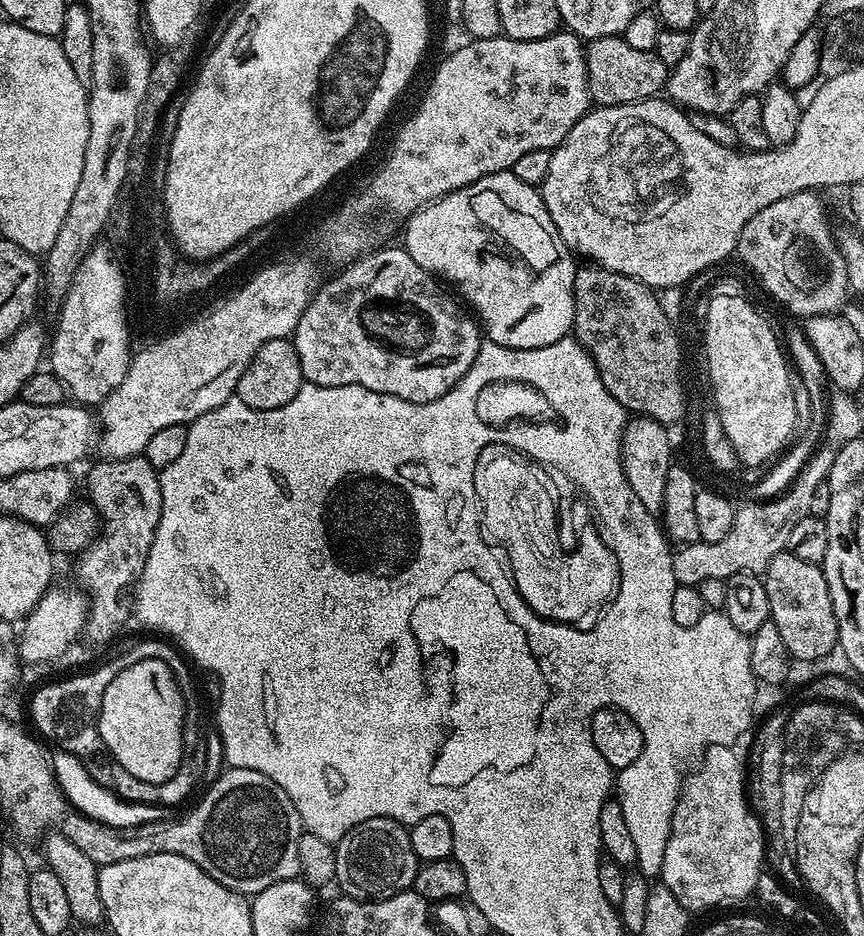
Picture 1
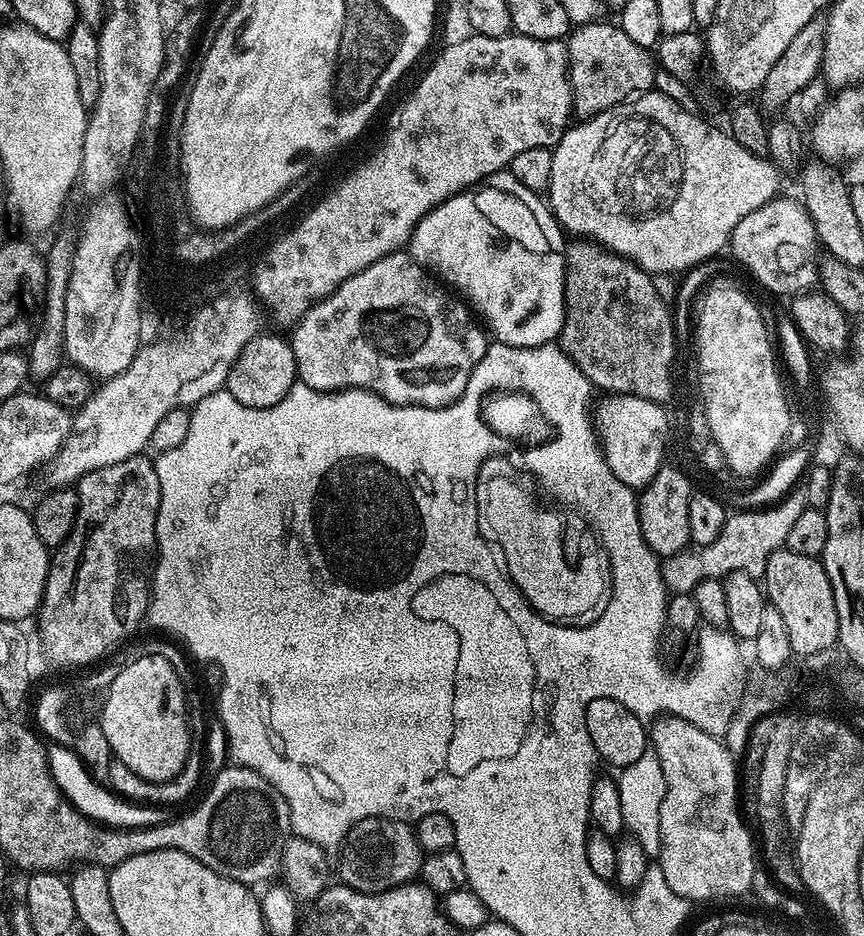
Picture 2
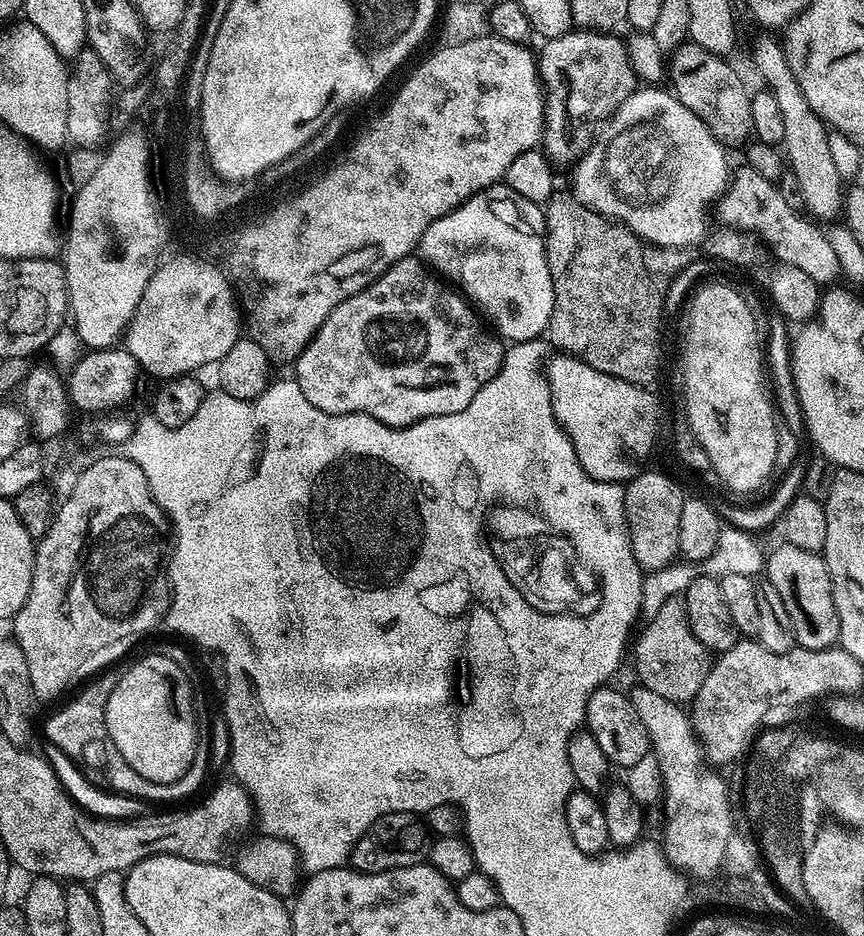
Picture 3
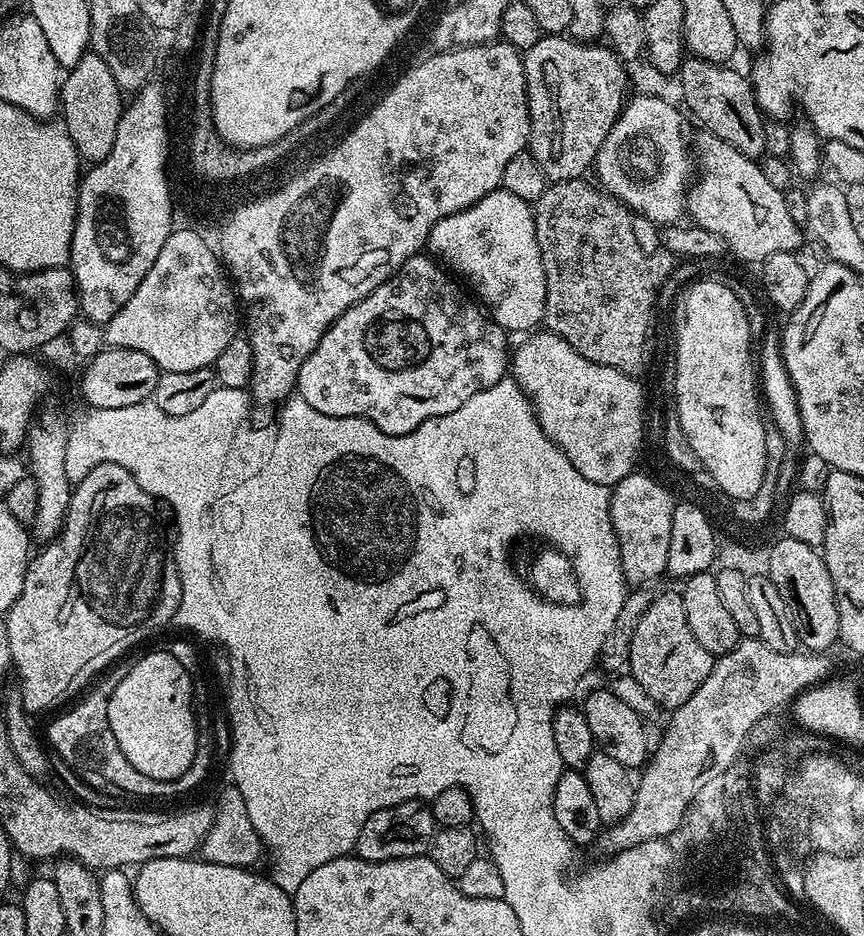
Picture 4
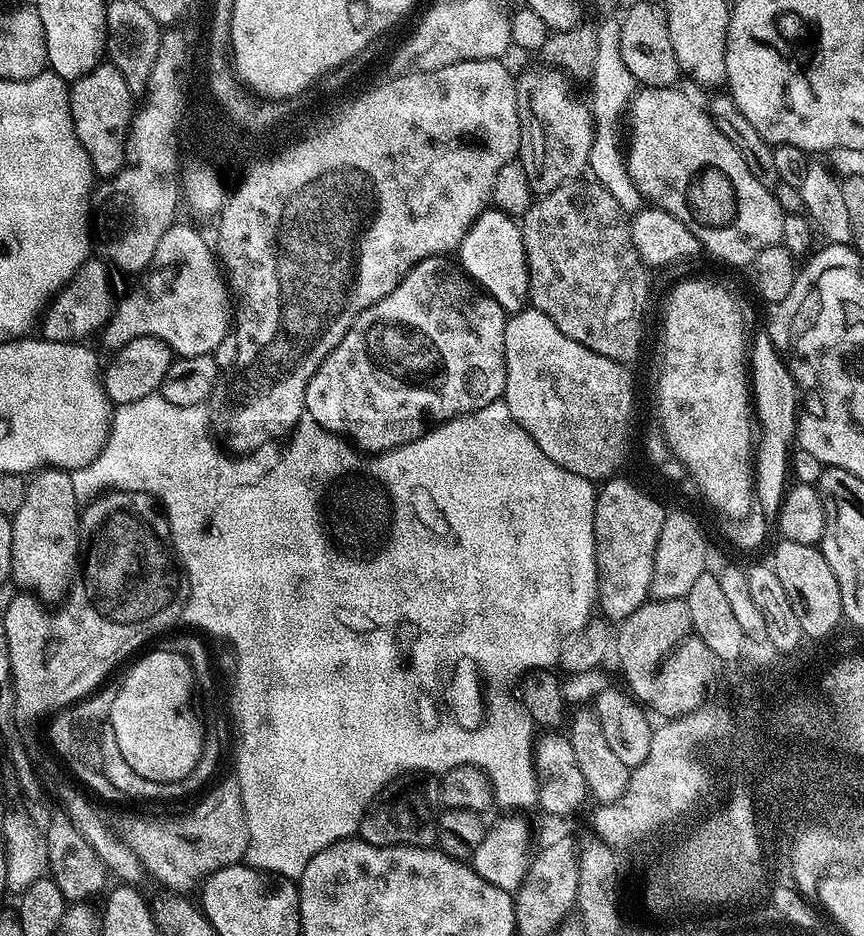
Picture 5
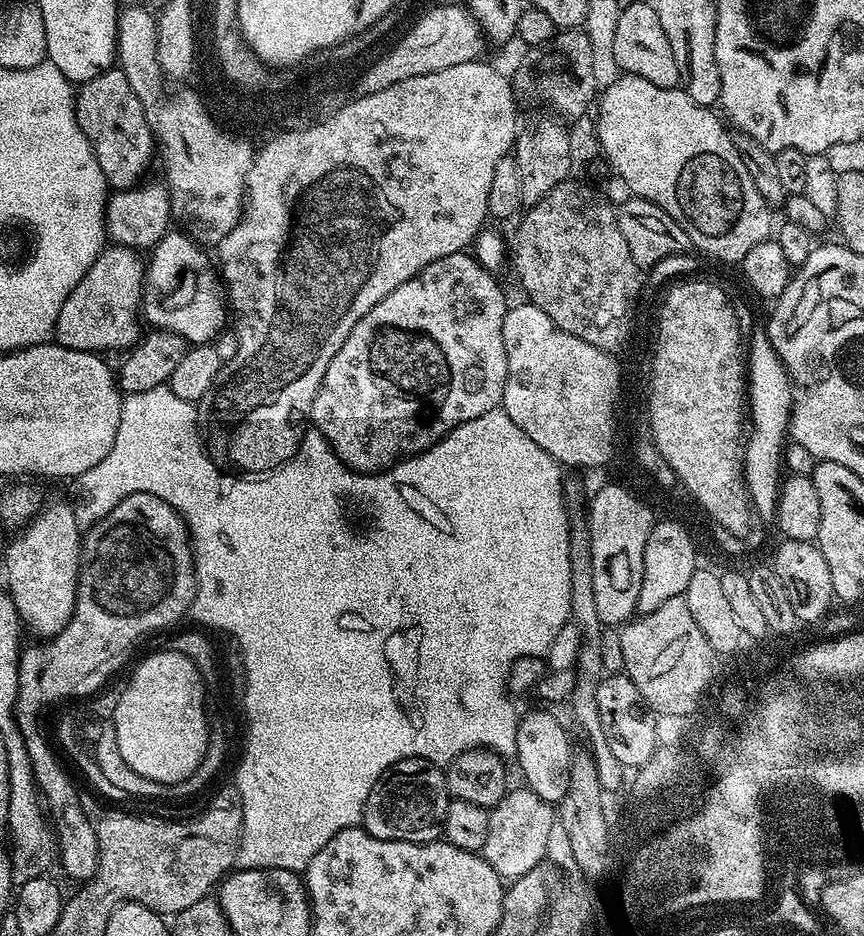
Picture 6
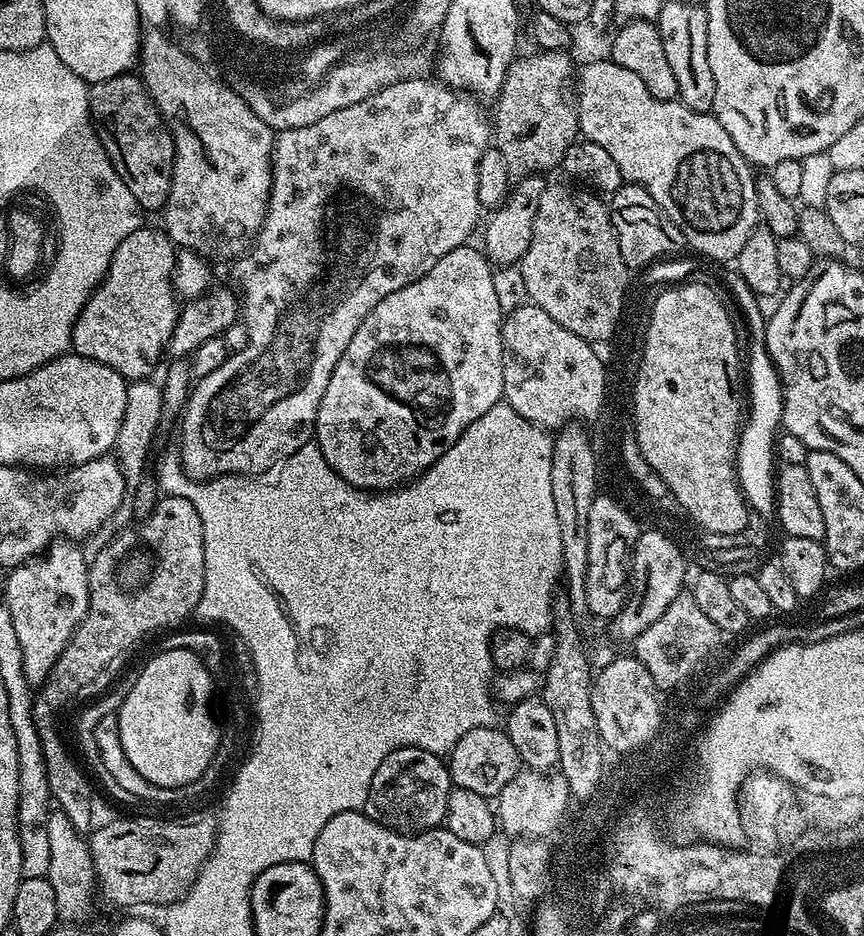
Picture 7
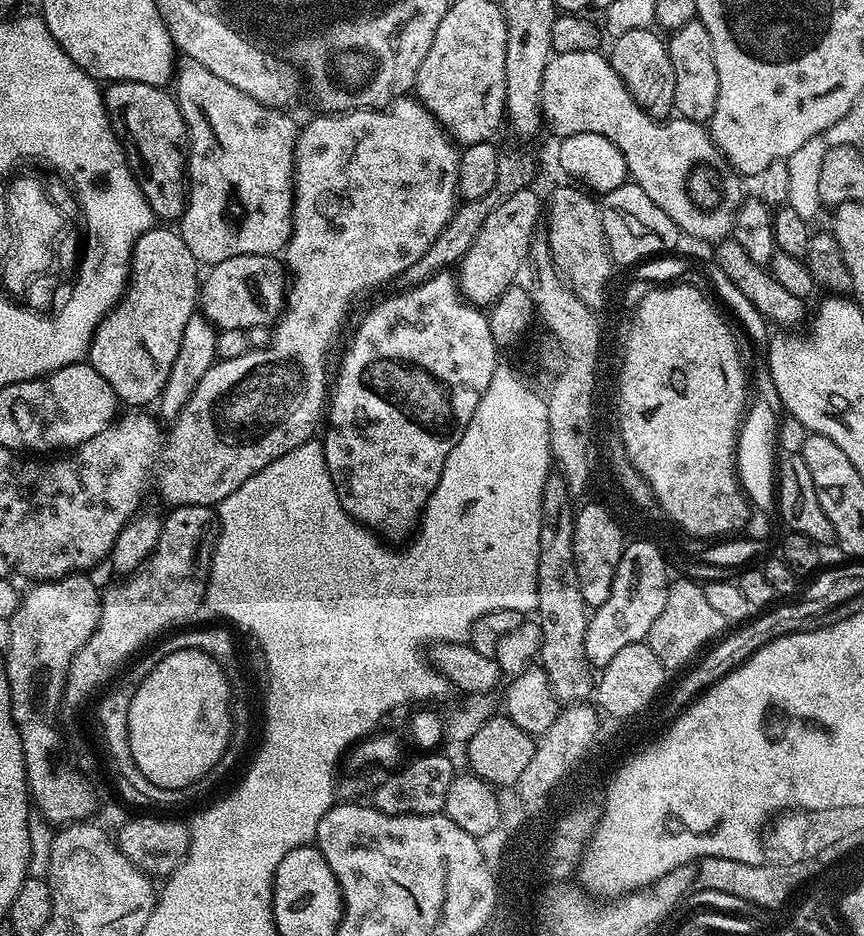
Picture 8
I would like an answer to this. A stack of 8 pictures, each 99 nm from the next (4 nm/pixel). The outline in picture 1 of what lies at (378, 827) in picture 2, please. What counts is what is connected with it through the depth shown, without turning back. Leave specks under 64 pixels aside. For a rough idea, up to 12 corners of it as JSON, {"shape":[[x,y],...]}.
{"shape":[[370,818],[334,845],[340,892],[385,900],[412,888],[408,828]]}

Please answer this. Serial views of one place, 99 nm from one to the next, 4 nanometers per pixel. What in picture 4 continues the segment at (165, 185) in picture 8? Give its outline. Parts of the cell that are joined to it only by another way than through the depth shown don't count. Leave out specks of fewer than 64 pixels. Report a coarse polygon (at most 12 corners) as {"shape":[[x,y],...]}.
{"shape":[[87,51],[60,86],[62,127],[102,162],[126,107],[110,66]]}

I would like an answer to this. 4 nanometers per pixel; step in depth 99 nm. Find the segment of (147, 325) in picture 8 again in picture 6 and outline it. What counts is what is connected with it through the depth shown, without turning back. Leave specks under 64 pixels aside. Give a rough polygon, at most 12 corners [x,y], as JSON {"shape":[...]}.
{"shape":[[105,247],[58,310],[55,343],[141,339],[139,251]]}

